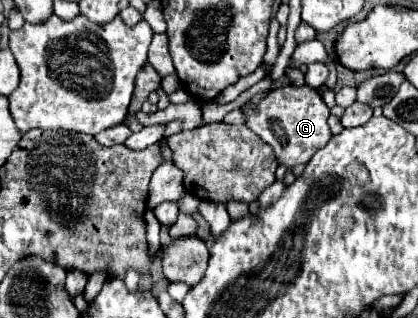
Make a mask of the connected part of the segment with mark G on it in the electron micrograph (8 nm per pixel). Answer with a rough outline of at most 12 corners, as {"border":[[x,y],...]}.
{"border":[[308,84],[244,104],[246,126],[286,168],[332,138],[330,108]]}

